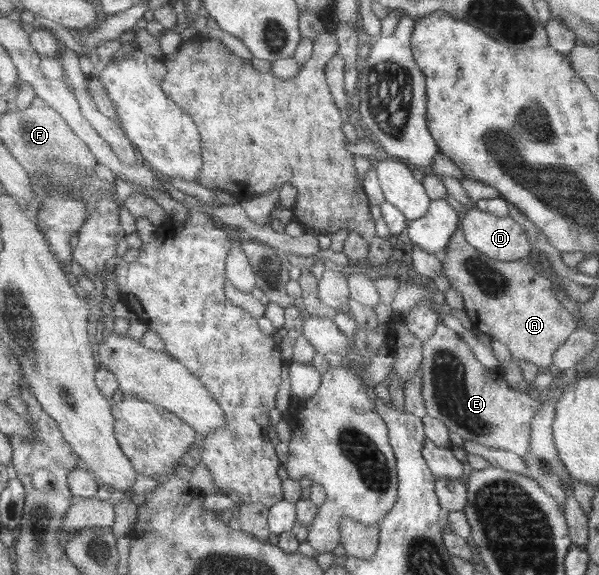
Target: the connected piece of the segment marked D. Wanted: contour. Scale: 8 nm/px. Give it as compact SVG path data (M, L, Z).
M473 207L464 213L461 229L466 244L470 244L471 248L491 260L501 262L525 260L531 251L525 230L509 216L497 217Z

